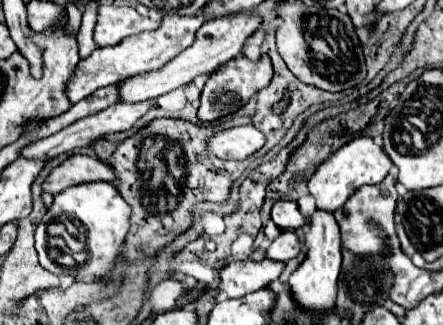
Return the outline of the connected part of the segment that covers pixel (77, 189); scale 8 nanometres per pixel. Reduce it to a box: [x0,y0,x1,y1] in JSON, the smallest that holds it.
[36,183,130,281]

